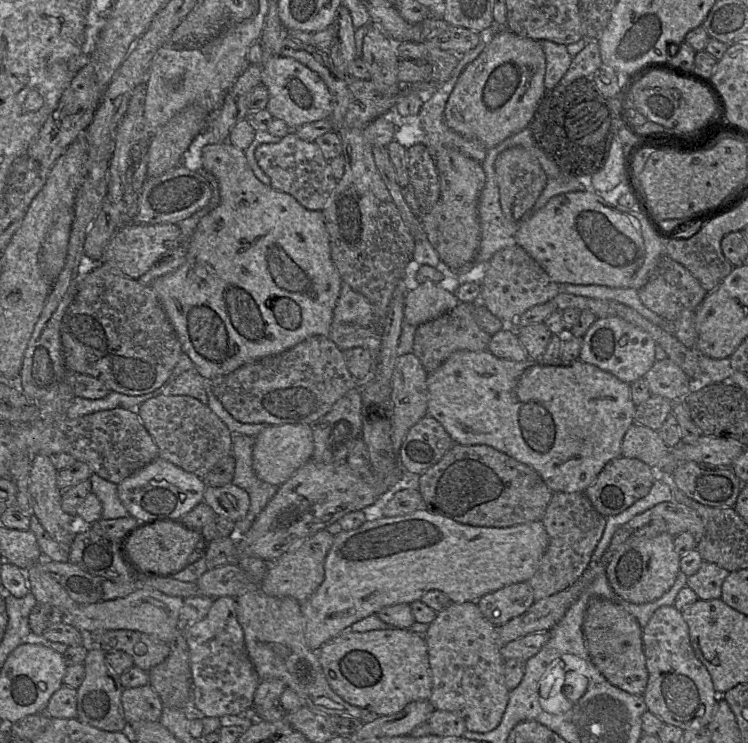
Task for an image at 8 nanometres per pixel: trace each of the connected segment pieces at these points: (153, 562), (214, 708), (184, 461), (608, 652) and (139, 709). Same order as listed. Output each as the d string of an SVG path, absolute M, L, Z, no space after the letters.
M157 522L132 533L127 540L127 550L141 568L167 572L176 570L185 563L196 548L200 535L199 531L190 531L180 524Z
M236 598L213 600L207 616L183 628L189 649L192 704L204 717L251 714L260 679L247 654L243 629L237 620Z
M158 395L140 404L136 414L157 445L158 457L202 479L222 458L231 455L232 432L206 404L191 396Z
M601 598L590 600L583 622L590 659L612 685L634 695L643 695L648 681L642 630L637 619L615 602Z
M150 684L123 690L121 704L128 724L136 721L159 721L163 704Z

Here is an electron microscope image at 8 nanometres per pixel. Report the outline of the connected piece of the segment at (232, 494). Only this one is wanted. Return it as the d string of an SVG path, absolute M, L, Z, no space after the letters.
M233 483L222 487L206 486L203 502L211 507L216 516L234 523L242 520L250 508L248 493Z

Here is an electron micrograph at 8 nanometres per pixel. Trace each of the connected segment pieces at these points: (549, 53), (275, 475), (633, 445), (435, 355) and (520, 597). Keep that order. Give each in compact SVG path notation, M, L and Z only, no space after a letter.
M548 40L539 41L539 43L545 54L546 61L544 86L546 90L550 90L560 83L572 62L572 57L565 45Z
M281 424L266 426L257 436L253 449L253 469L263 481L275 486L285 483L306 462L314 450L309 424Z
M633 423L623 438L621 456L637 458L652 468L659 469L669 450L658 431Z
M460 302L445 314L416 327L412 352L418 357L428 374L434 372L454 352L459 350L484 351L491 335L479 327L473 316L474 303Z
M528 582L514 583L481 597L476 603L495 626L502 626L528 610L535 602L534 592Z

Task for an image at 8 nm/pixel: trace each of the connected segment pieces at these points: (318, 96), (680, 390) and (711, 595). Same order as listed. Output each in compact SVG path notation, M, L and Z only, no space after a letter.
M273 55L263 64L261 82L269 94L266 110L274 119L283 120L291 131L307 123L330 119L332 101L326 84L318 74L295 59Z
M671 359L656 361L643 377L652 393L671 401L682 400L694 387L694 382Z
M703 561L699 570L687 578L687 584L700 600L719 599L722 584L730 572L715 563Z

